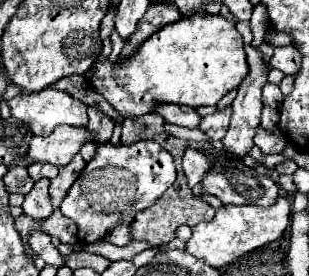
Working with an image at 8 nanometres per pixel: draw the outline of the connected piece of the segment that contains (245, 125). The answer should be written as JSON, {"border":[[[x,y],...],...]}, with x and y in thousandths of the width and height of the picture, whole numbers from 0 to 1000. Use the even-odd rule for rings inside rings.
{"border":[[[796,159],[796,217],[809,239],[809,268],[783,312],[770,312],[770,348],[751,370],[751,435],[738,486],[718,500],[725,536],[757,565],[790,565],[816,529],[822,478],[841,449],[848,406],[848,319],[867,297],[867,232],[841,188],[841,174]]]}

